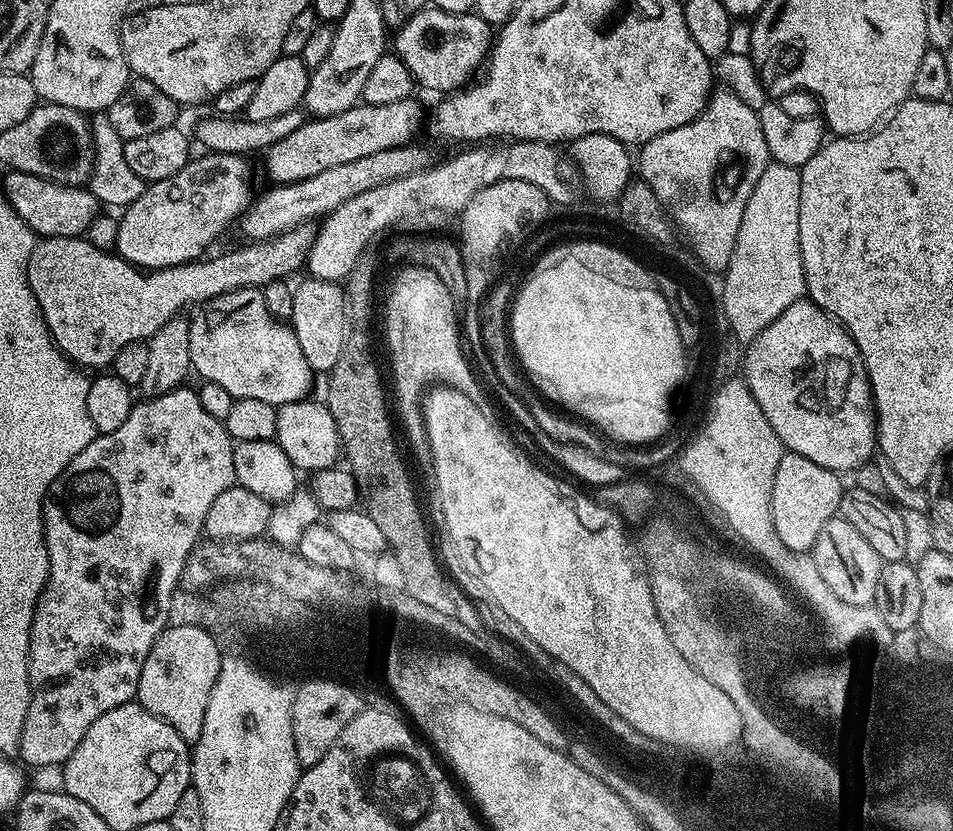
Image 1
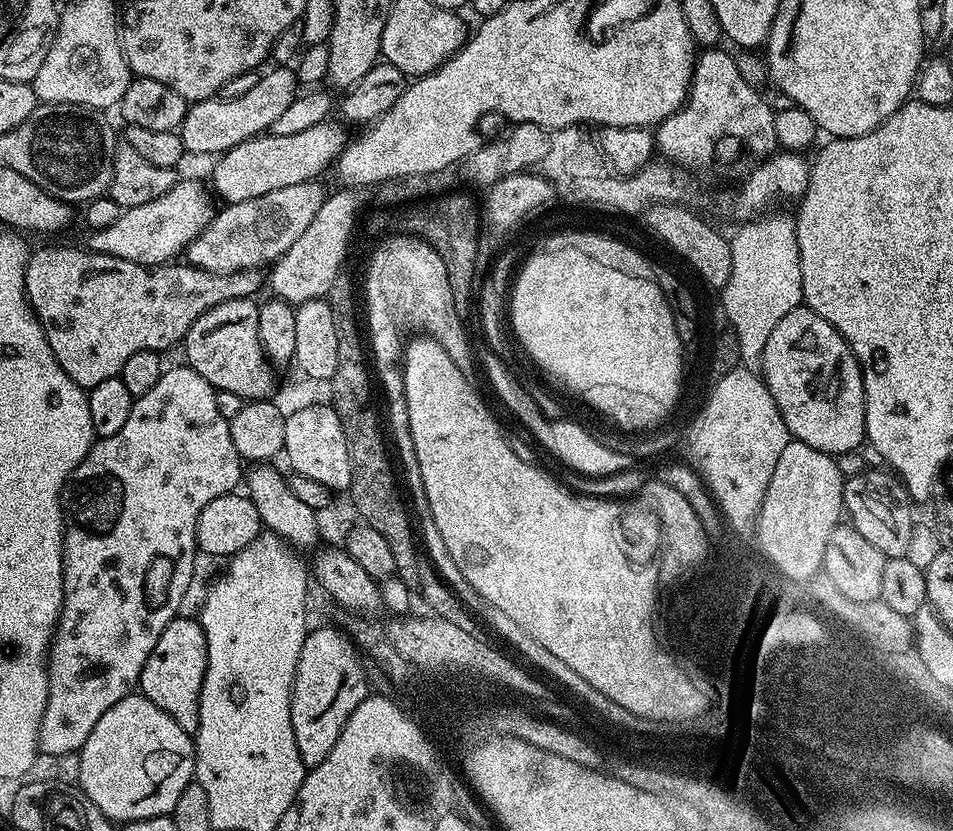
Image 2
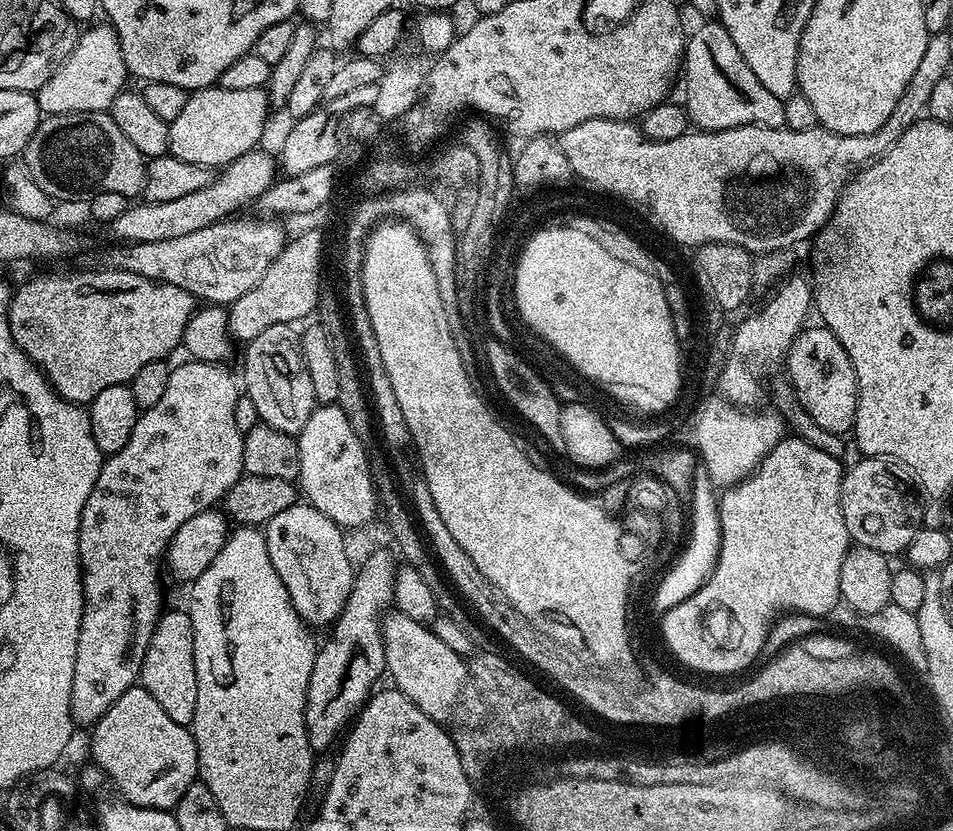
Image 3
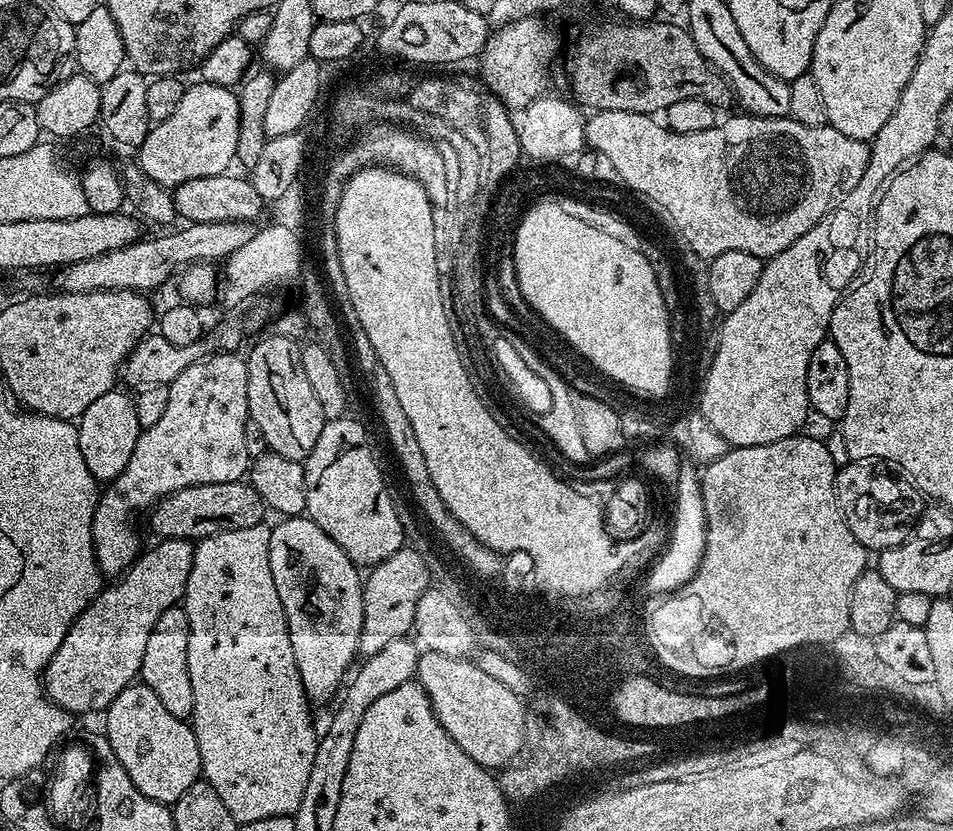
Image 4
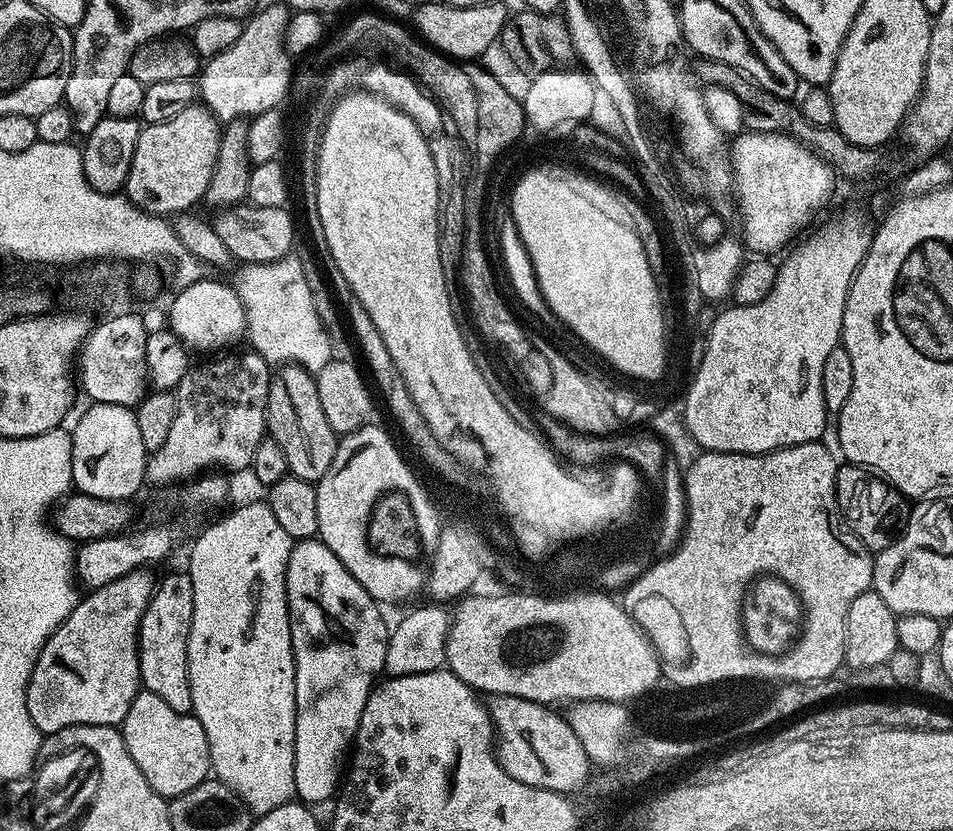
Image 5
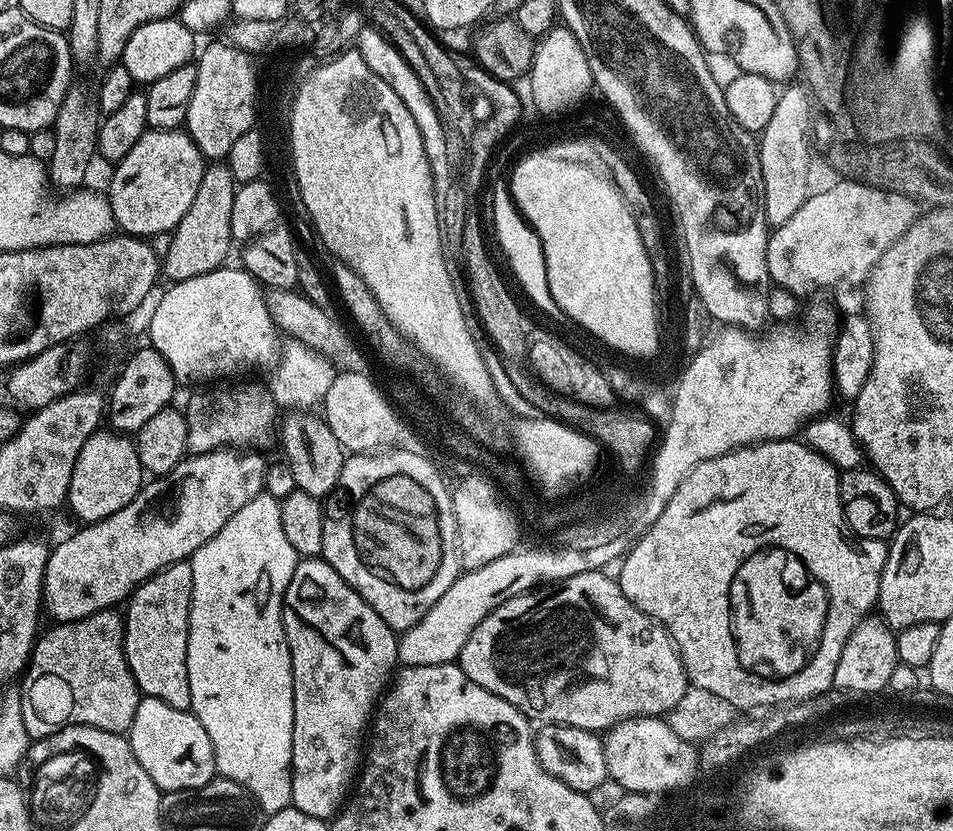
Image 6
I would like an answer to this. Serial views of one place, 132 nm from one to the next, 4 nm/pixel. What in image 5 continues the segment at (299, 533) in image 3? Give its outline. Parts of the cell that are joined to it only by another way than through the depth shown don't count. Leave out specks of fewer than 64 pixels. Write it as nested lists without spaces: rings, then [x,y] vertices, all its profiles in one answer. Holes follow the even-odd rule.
[[[318,538],[293,543],[285,566],[284,585],[296,663],[294,786],[296,796],[303,803],[317,806],[327,796],[337,795],[342,769],[346,764],[345,757],[353,747],[362,710],[383,671],[390,628],[384,625],[381,605],[373,600],[372,595],[354,578],[354,574],[350,574],[350,570],[346,570],[346,566],[342,566],[342,562],[338,562],[336,555]]]

